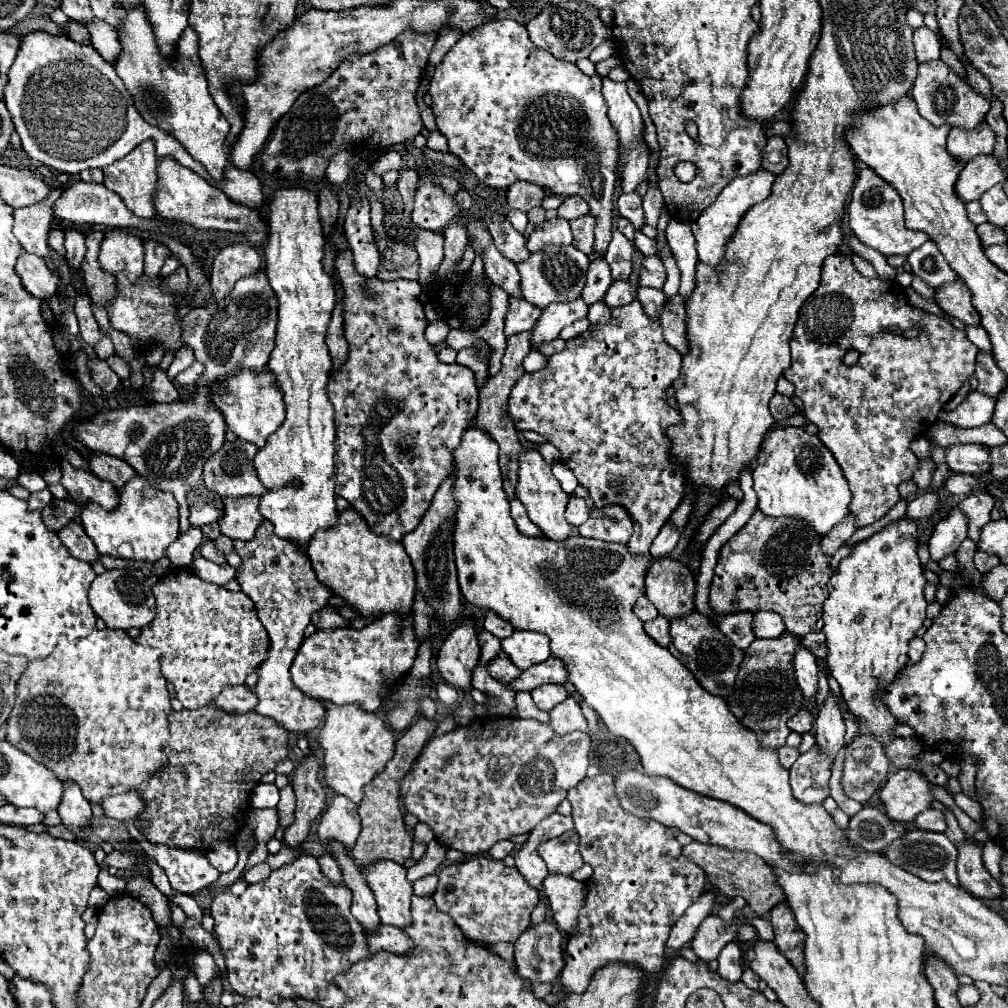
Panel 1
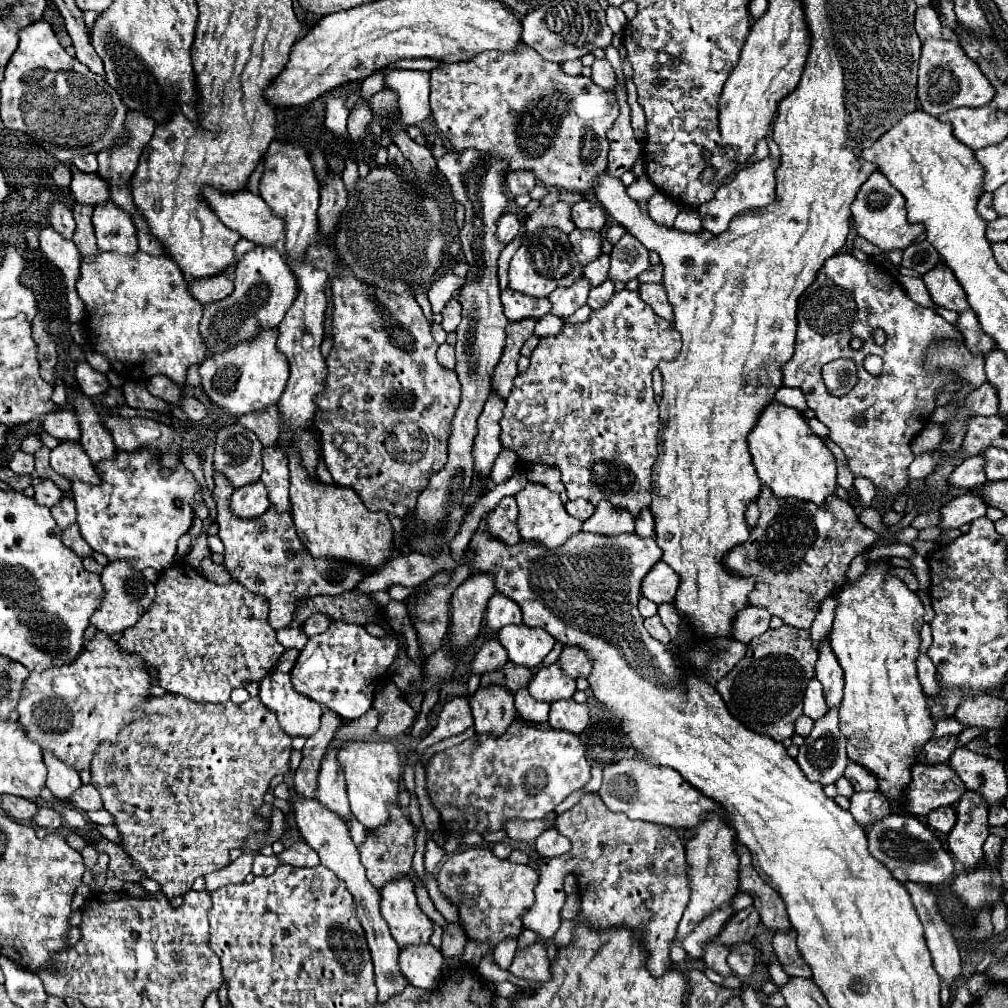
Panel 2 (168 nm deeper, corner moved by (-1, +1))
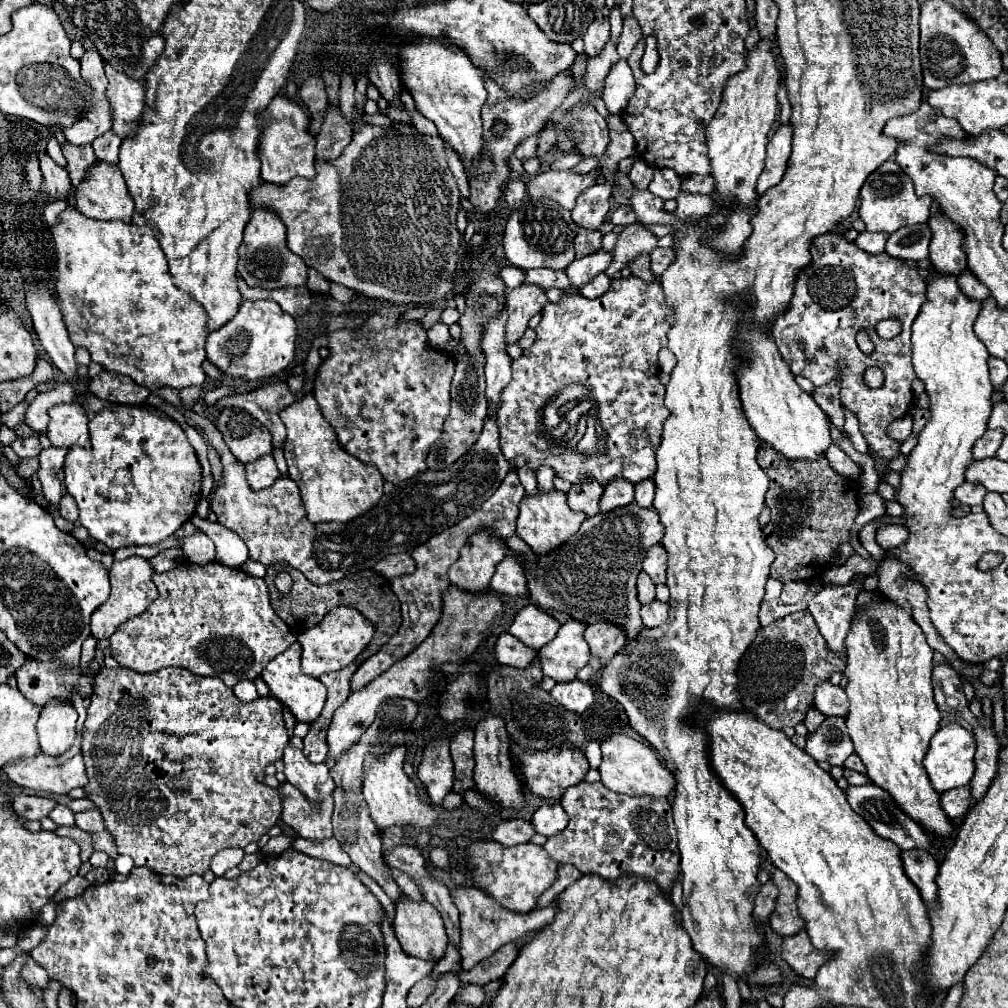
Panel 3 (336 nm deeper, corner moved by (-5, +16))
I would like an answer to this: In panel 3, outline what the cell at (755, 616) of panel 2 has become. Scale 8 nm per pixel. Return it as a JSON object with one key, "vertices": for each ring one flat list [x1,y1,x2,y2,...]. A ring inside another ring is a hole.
{"vertices":[[769,578,769,580,767,580,767,586,765,586,765,600,775,600,775,598,779,598,781,590,783,590,783,582,777,580,777,578]]}

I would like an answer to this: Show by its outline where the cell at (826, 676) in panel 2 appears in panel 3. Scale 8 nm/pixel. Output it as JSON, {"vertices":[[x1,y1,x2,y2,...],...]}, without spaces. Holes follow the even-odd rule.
{"vertices":[[857,574,851,584,825,586,817,596,809,600,809,612,815,618,821,636,831,652,843,650,843,640,855,614,857,594,863,590,865,574]]}

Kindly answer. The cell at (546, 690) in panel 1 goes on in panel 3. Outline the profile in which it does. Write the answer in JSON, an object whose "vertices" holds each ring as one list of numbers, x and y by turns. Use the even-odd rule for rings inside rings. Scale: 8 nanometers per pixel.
{"vertices":[[569,620,557,632,557,636,539,652,543,676,555,682,571,682,577,672,589,662,589,646,583,638,587,624]]}

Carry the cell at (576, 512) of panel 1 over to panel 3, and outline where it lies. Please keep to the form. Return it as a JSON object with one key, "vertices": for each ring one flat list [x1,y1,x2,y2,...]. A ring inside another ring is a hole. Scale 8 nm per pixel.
{"vertices":[[587,480,583,484,571,486,567,492,567,504,571,510,581,510,587,516,595,516,599,512,599,498,603,494,603,486,595,480]]}

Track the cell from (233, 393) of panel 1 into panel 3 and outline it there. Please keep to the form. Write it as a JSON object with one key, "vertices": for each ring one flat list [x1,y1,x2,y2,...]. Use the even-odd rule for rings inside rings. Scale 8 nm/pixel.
{"vertices":[[243,300,239,312,207,336,207,360,229,378,267,380,281,374,295,356,297,324,273,300]]}

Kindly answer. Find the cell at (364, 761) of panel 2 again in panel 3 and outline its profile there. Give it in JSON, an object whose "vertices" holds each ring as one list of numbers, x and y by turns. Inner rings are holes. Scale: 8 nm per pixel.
{"vertices":[[393,746,389,752,377,756,377,754,367,754,363,762,363,796,369,806,369,814,377,828,385,830,389,826,421,826,427,828,437,820,437,812,431,804,423,802,419,798,419,792,415,784,407,778,403,772,405,766,405,756,407,748,405,746]]}

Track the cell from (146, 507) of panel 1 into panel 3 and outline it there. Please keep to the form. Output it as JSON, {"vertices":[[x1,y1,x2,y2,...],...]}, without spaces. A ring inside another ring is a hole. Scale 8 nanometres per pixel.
{"vertices":[[119,406,115,410,101,410,101,412,97,412,97,416,91,416,89,434,91,434,91,450,71,448,69,454,65,456,65,488,75,498,77,506,79,506,81,526,85,526,95,540,103,542,111,550,117,550,117,548,123,548,123,546,153,546,153,544,163,542,167,536,175,534,181,528,181,524,187,522,193,516,195,506,201,498,201,466,199,466,199,460,195,456,193,446,189,444,183,428,177,422,173,422,169,418,161,418,161,416,157,416,153,412,147,412,147,410,141,410,141,408]]}

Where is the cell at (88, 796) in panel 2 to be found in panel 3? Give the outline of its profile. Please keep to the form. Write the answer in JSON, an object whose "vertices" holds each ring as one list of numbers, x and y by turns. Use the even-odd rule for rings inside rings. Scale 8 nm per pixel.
{"vertices":[[41,754,35,760,7,764,5,774,19,786,53,794,69,794,73,788,83,788,87,784,87,772,81,754,73,756,65,764,59,764,57,758]]}

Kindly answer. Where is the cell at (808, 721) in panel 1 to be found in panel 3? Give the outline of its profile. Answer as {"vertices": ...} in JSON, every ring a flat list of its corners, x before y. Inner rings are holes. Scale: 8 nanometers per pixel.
{"vertices":[[811,708,811,710,807,712,807,716,805,716,803,724,807,726,807,730,809,730,809,732,815,732,815,730,819,728,819,724,823,722,823,718,825,718,825,716,823,716,817,708]]}

